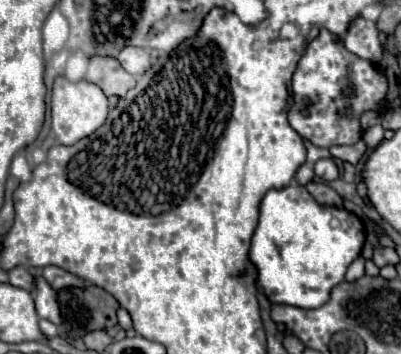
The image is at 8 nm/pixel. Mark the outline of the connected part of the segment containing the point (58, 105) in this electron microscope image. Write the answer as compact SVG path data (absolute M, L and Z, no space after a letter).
M56 77L52 89L52 131L62 145L74 145L78 139L92 135L108 115L108 99L102 89L90 81L68 81L66 77Z

